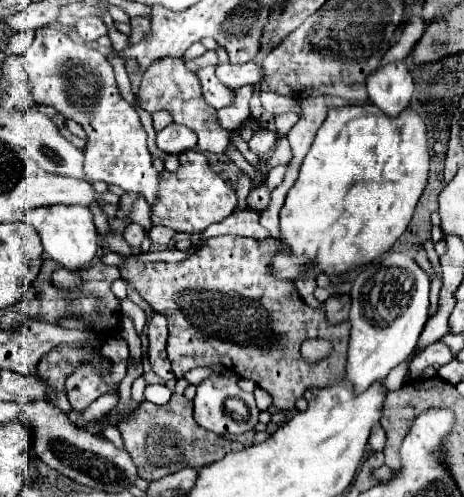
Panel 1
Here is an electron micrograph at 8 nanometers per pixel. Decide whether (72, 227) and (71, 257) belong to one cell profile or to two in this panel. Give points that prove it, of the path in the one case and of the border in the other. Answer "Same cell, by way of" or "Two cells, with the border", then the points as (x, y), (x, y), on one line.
Same cell, by way of (70, 247)

